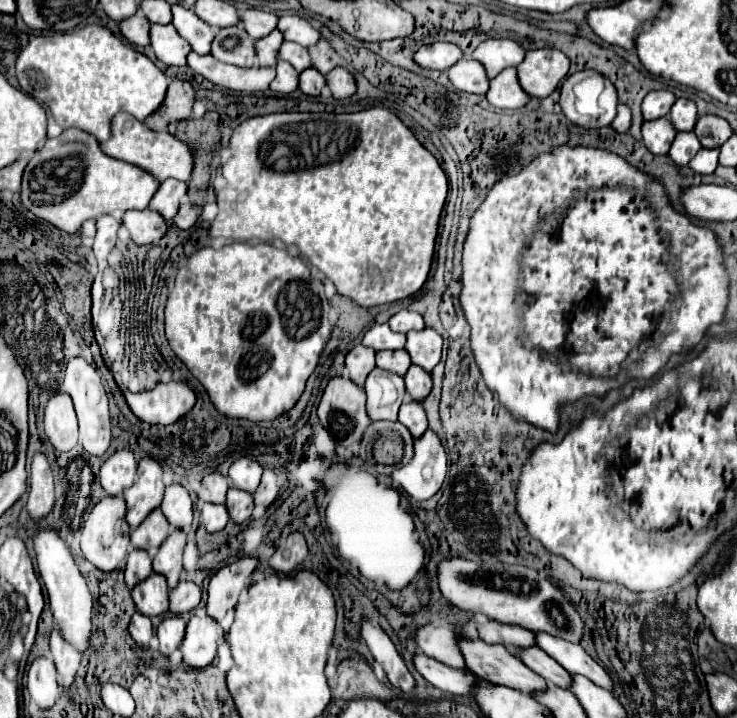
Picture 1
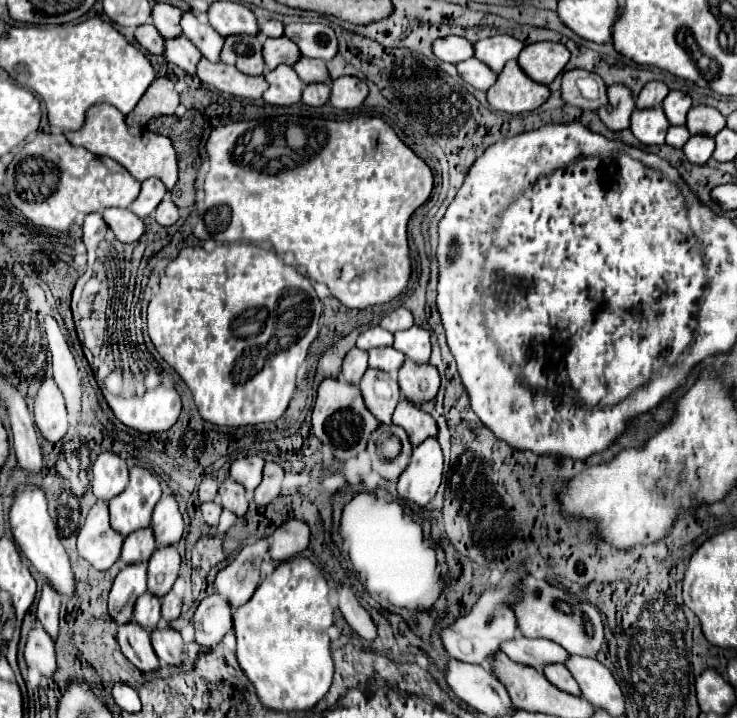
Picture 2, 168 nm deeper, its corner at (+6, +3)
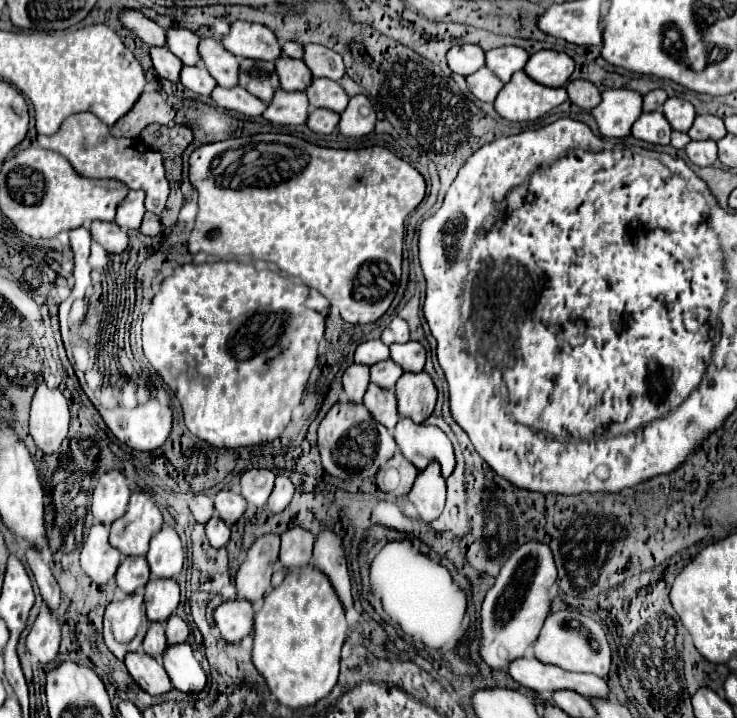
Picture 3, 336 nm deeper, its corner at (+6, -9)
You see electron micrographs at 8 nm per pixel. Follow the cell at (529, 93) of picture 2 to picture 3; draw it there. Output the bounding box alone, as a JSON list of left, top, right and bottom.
[494,70,566,122]

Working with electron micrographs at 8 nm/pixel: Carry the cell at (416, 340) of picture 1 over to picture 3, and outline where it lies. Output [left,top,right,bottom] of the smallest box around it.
[390,342,426,372]

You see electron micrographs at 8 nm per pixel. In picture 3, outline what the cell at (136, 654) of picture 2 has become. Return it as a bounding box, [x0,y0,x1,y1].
[124,652,172,696]

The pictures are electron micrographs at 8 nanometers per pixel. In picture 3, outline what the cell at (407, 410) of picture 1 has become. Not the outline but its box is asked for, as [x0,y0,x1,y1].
[394,420,456,478]

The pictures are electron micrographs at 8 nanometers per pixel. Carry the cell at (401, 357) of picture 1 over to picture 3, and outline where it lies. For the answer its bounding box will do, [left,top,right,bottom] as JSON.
[370,360,404,388]

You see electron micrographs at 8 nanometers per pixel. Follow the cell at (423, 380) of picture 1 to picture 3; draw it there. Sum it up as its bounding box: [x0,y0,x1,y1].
[396,372,436,424]

